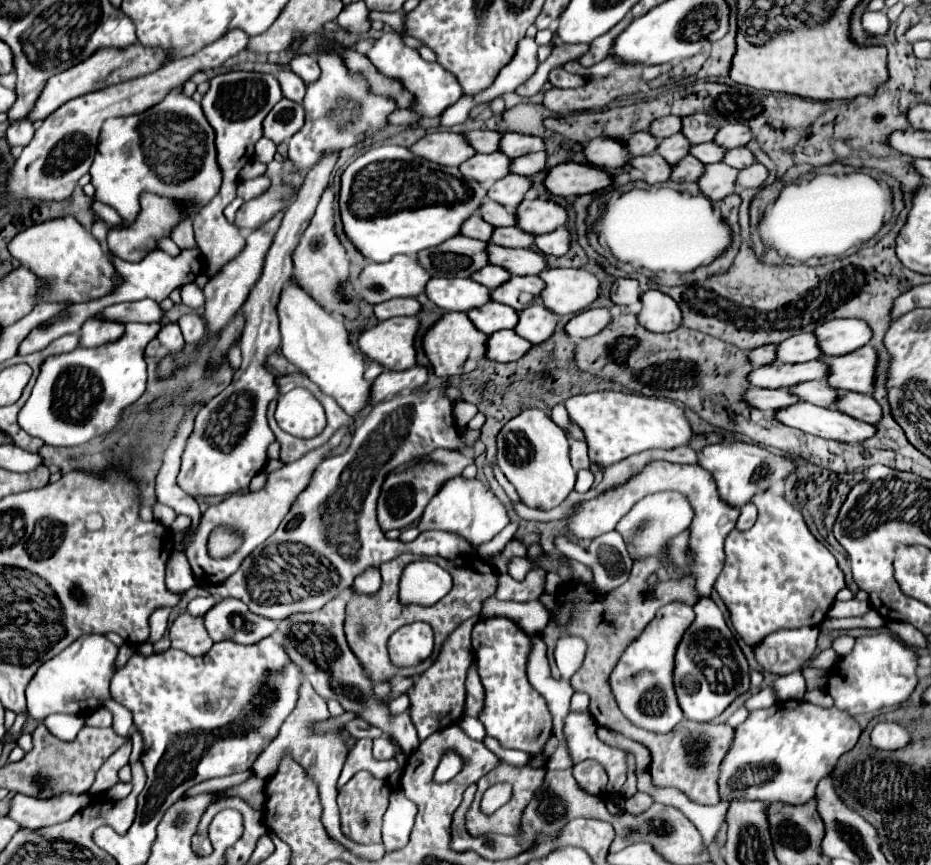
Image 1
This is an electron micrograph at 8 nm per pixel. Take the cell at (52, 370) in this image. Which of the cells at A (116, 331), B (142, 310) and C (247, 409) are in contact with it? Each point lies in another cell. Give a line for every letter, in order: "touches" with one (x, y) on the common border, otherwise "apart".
A: touches (104, 343)
B: touches (143, 322)
C: apart

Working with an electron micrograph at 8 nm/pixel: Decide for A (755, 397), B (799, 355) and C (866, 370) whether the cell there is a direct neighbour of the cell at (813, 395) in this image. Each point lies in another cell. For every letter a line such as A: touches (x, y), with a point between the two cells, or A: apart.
A: touches (791, 394)
B: apart
C: touches (831, 387)

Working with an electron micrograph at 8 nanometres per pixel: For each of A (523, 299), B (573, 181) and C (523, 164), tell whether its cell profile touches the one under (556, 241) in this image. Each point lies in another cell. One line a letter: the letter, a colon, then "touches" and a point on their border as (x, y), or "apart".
A: apart
B: apart
C: apart

